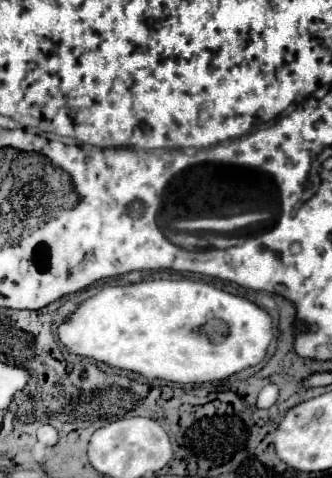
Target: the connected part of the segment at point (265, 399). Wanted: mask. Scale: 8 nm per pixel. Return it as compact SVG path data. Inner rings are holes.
M263 387L257 395L257 409L269 409L277 401L277 389L275 387Z

